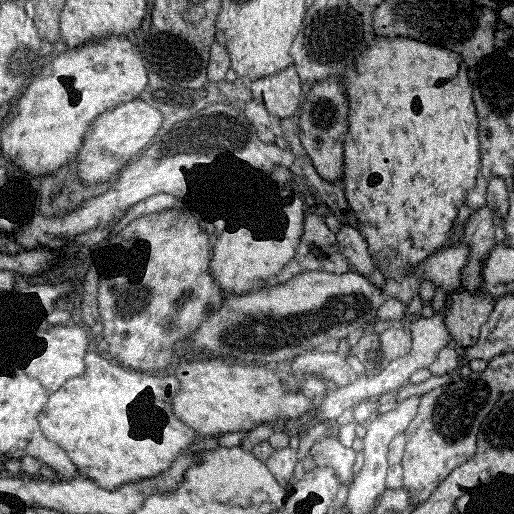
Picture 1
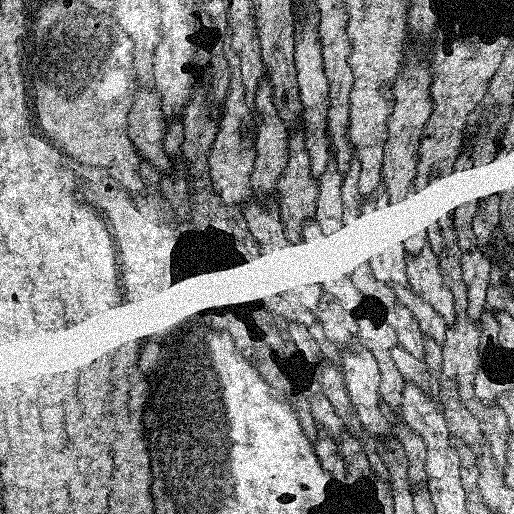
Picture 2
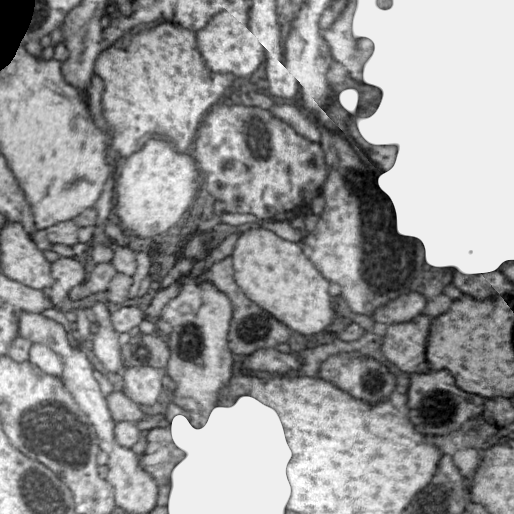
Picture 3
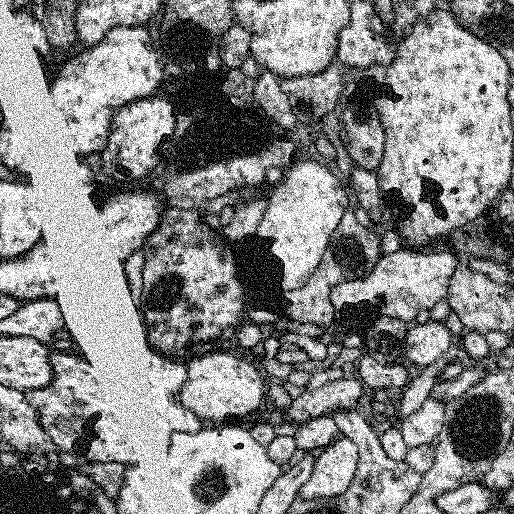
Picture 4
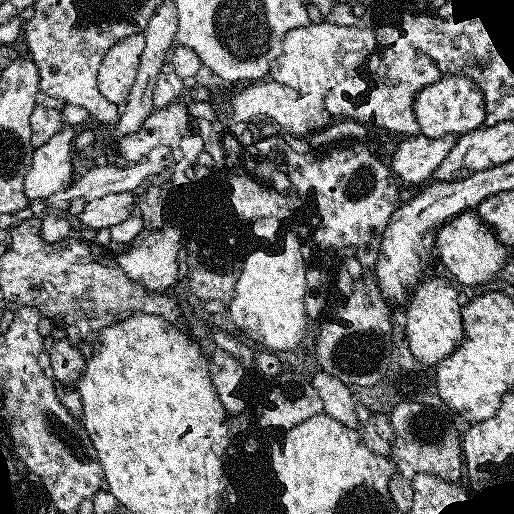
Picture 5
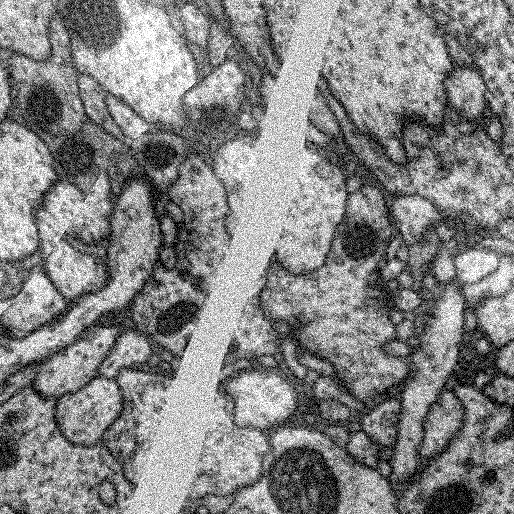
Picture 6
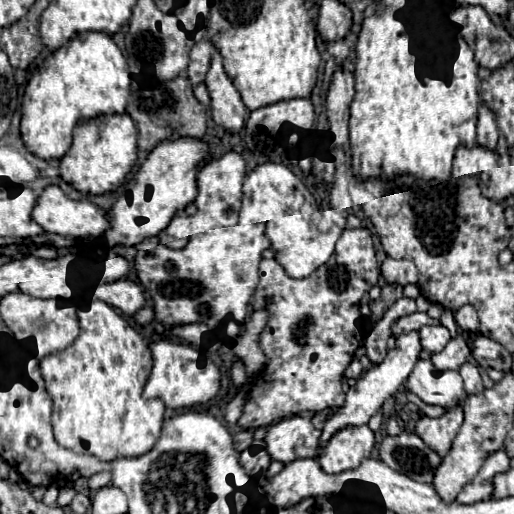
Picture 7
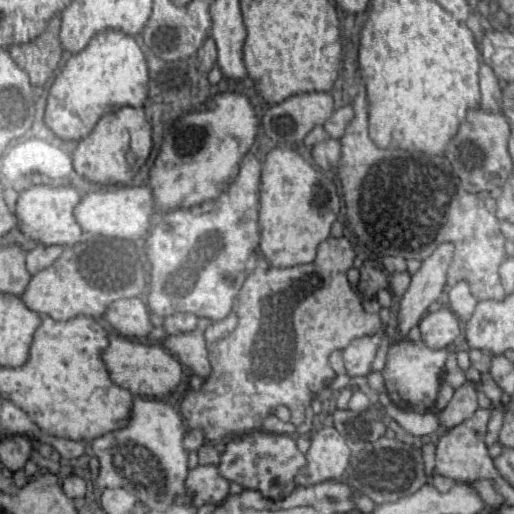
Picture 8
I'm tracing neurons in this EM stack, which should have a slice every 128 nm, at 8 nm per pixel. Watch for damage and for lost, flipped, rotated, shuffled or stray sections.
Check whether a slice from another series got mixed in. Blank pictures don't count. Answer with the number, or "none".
2

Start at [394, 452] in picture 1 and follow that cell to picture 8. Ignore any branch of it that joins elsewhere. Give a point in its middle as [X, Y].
[413, 373]

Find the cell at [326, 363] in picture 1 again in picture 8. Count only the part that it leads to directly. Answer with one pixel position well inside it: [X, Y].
[513, 324]

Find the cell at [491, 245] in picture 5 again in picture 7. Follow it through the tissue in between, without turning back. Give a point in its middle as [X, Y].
[59, 216]

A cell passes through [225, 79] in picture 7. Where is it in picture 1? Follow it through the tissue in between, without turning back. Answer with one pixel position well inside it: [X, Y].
[258, 116]

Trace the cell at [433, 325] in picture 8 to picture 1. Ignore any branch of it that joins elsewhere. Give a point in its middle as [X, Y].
[394, 343]

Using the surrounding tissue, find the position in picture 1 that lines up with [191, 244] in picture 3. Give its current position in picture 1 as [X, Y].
[255, 337]

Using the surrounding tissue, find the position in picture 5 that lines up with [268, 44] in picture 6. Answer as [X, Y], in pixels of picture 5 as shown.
[224, 439]

